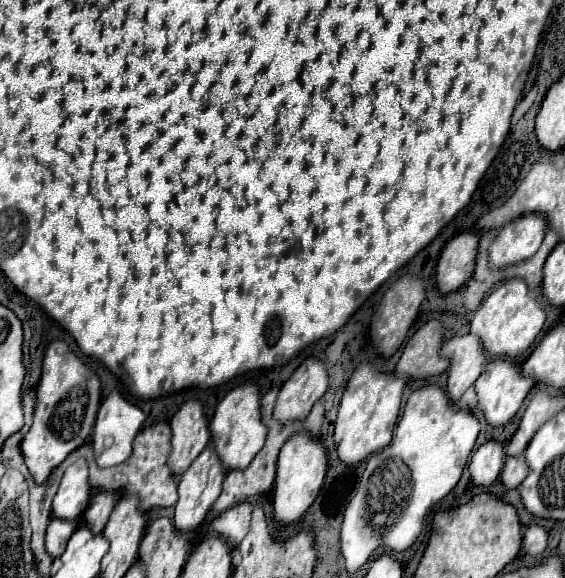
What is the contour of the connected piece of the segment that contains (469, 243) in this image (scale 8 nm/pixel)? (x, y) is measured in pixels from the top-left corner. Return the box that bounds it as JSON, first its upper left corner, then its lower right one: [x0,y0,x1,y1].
[435,232,479,294]

